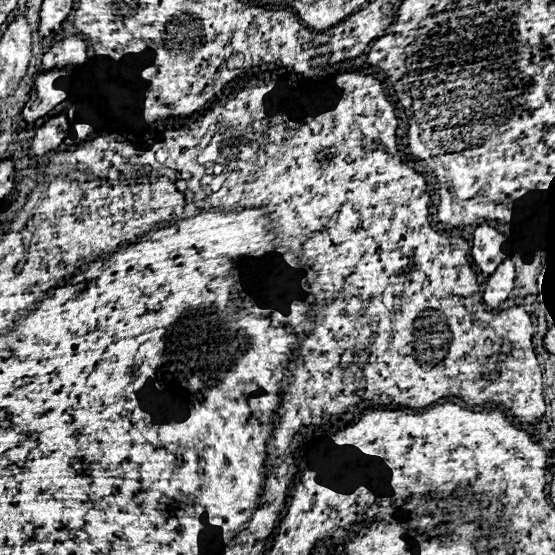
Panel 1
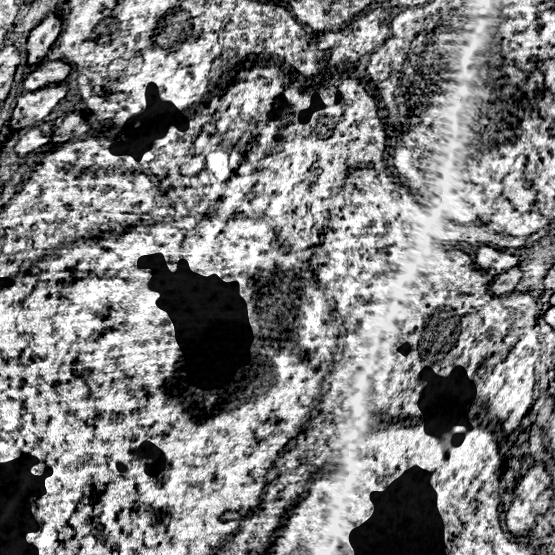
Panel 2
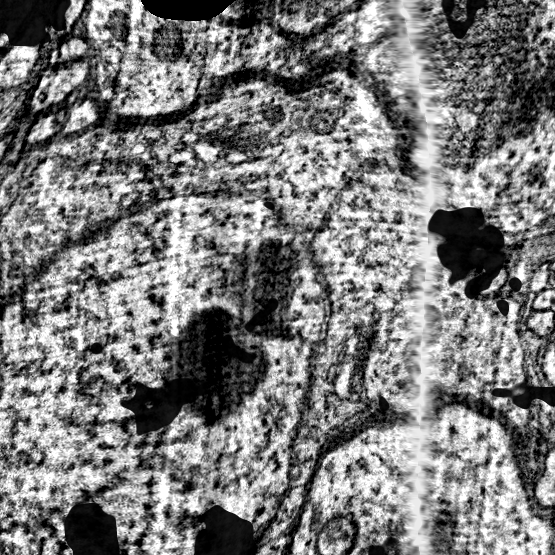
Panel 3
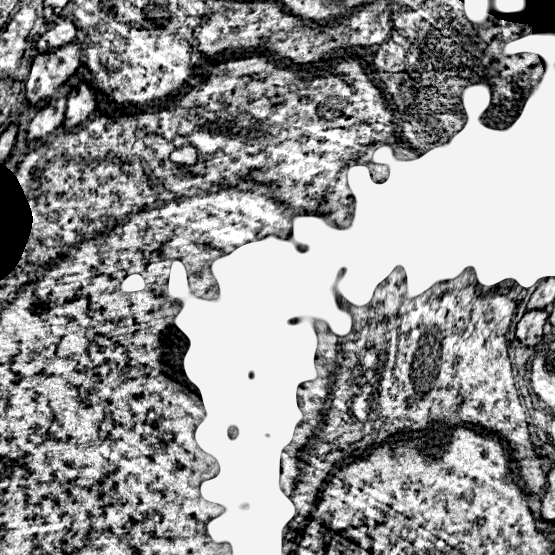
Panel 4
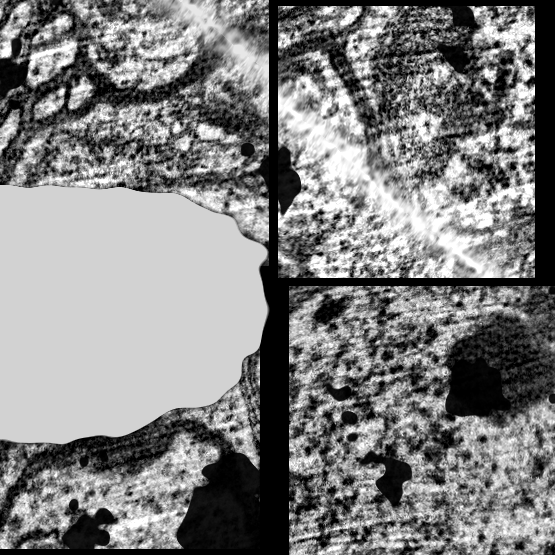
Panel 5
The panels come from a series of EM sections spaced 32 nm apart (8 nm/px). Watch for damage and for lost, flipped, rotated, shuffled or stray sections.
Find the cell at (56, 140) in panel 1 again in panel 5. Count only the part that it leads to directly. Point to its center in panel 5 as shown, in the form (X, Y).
(54, 101)

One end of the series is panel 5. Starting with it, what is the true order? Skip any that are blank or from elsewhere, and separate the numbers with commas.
5, 4, 3, 2, 1

